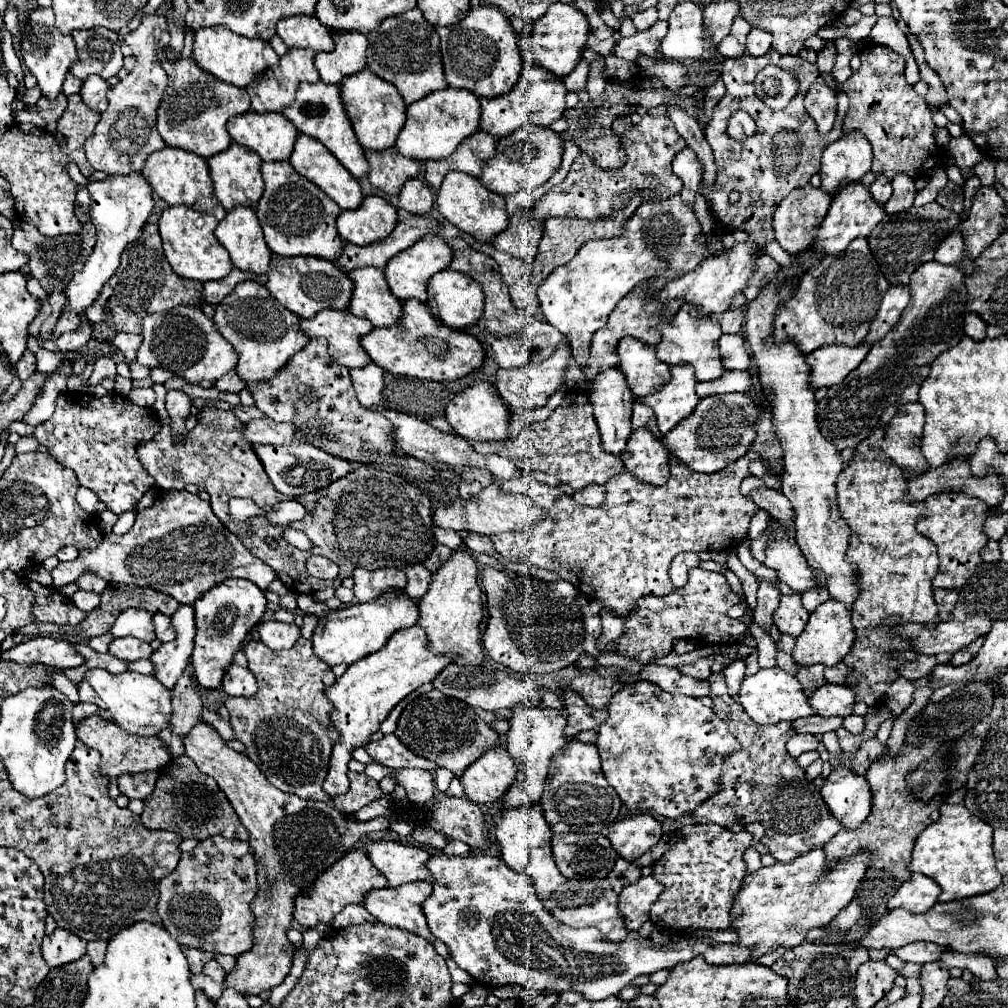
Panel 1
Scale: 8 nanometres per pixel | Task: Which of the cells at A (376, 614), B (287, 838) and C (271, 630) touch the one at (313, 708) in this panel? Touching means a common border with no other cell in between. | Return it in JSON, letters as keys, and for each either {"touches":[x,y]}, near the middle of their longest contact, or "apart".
{"A":{"touches":[318,656]},"B":{"touches":[280,788]},"C":{"touches":[277,650]}}

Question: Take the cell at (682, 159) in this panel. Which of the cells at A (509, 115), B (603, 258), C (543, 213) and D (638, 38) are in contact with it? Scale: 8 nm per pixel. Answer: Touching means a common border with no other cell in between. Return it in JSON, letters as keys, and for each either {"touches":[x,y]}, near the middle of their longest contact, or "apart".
{"A":"apart","B":{"touches":[684,201]},"C":{"touches":[674,172]},"D":"apart"}

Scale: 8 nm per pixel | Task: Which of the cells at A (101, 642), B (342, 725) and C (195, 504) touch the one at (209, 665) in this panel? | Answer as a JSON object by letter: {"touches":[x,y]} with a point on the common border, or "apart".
{"A":"apart","B":"apart","C":{"touches":[230,578]}}

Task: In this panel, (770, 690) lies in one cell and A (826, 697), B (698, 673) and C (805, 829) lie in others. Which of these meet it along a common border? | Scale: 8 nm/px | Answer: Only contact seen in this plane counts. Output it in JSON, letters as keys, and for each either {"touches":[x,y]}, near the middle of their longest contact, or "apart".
{"A":{"touches":[809,704]},"B":"apart","C":{"touches":[755,720]}}

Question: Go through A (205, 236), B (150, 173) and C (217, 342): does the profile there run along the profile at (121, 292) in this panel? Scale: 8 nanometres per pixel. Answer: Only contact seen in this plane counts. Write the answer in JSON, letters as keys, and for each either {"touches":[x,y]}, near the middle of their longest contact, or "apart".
{"A":{"touches":[169,263]},"B":"apart","C":{"touches":[166,310]}}

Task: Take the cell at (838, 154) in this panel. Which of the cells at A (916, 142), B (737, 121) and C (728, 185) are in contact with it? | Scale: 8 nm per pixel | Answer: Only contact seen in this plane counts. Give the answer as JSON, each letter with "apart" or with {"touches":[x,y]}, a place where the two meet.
{"A":{"touches":[867,140]},"B":"apart","C":{"touches":[824,148]}}

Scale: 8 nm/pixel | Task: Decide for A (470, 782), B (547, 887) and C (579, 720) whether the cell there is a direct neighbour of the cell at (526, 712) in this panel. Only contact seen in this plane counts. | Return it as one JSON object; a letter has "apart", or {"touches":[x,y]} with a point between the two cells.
{"A":{"touches":[517,768]},"B":{"touches":[520,807]},"C":{"touches":[565,726]}}

